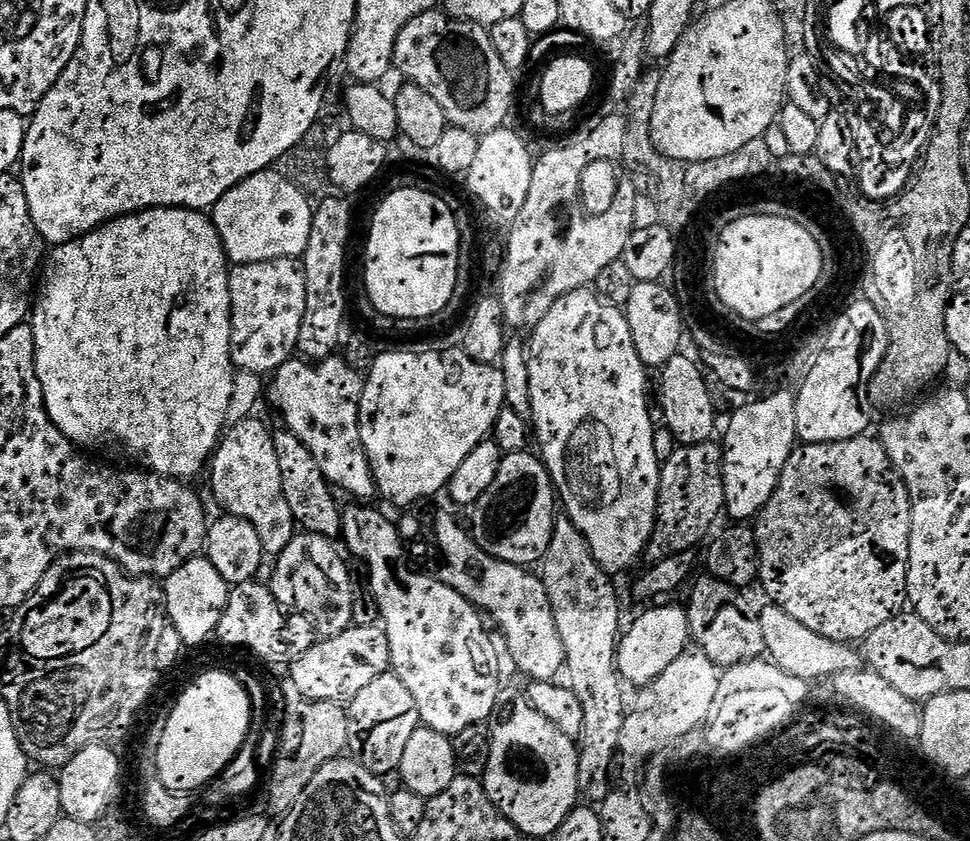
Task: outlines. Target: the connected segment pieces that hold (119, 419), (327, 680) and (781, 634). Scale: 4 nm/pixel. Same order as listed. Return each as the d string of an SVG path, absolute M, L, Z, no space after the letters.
M145 208L143 212L129 212L126 216L118 216L109 220L107 224L101 224L99 228L88 232L85 236L79 236L65 244L57 244L47 253L42 264L42 275L38 280L38 291L34 296L34 303L30 308L30 323L34 334L34 346L36 347L36 373L40 383L40 394L44 397L44 408L48 411L48 419L52 426L57 428L69 442L77 449L93 448L96 452L129 452L136 460L141 460L143 467L149 473L157 476L167 476L173 480L188 482L191 476L199 474L200 470L209 463L210 457L216 450L217 444L221 443L220 426L224 424L226 410L230 405L231 392L234 381L234 365L231 356L231 334L232 334L232 310L231 292L229 289L230 261L224 255L218 230L212 224L211 219L203 211L190 208Z
M348 626L336 635L329 635L315 643L311 649L296 662L296 679L300 680L298 692L308 688L305 701L315 701L317 696L356 696L374 678L390 671L392 664L390 648L383 627L354 628Z
M775 606L767 607L760 608L758 612L762 632L765 635L766 652L770 660L786 674L809 682L824 679L827 681L844 671L854 671L861 667L861 653L857 649L855 652L852 649L855 647L851 643L843 640L831 640L822 634L814 634L814 630L802 626L802 622L798 622L798 618L790 618L790 614L786 614L786 610Z

